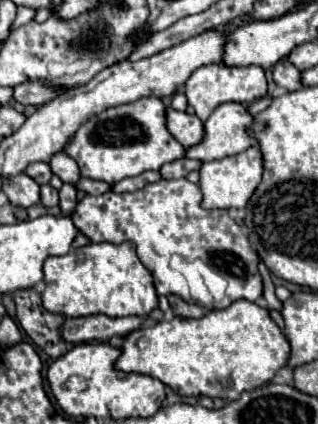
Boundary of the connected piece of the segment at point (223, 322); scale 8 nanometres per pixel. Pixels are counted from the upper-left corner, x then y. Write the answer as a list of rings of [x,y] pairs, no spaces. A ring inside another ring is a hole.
[[[238,300],[226,310],[212,310],[206,316],[192,320],[174,316],[170,322],[162,320],[146,330],[134,330],[126,336],[122,354],[116,360],[116,368],[122,372],[150,374],[170,386],[180,396],[210,396],[210,398],[240,398],[244,390],[256,390],[272,382],[274,374],[288,364],[290,344],[278,324],[270,318],[266,308],[260,308],[254,302]]]

